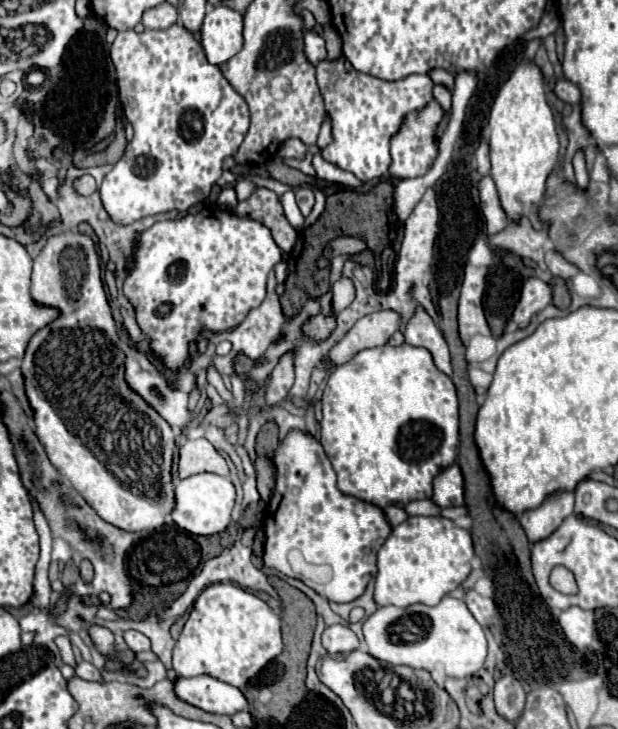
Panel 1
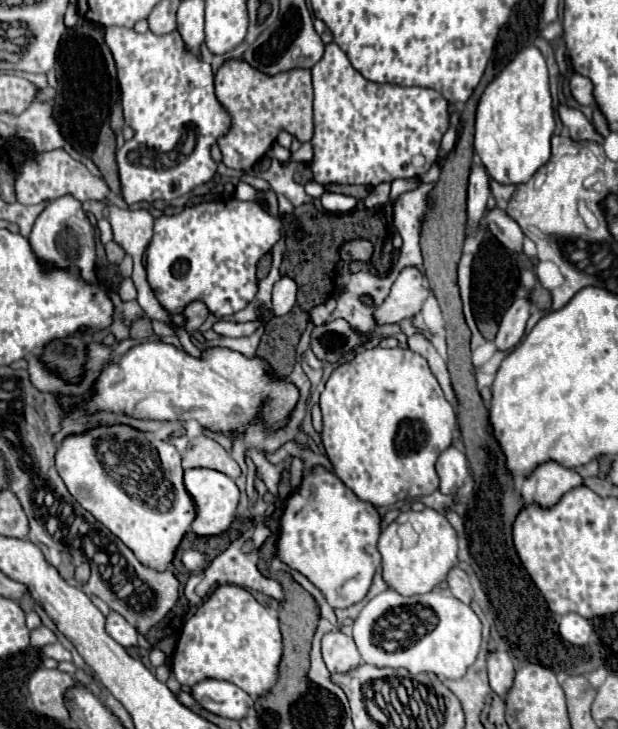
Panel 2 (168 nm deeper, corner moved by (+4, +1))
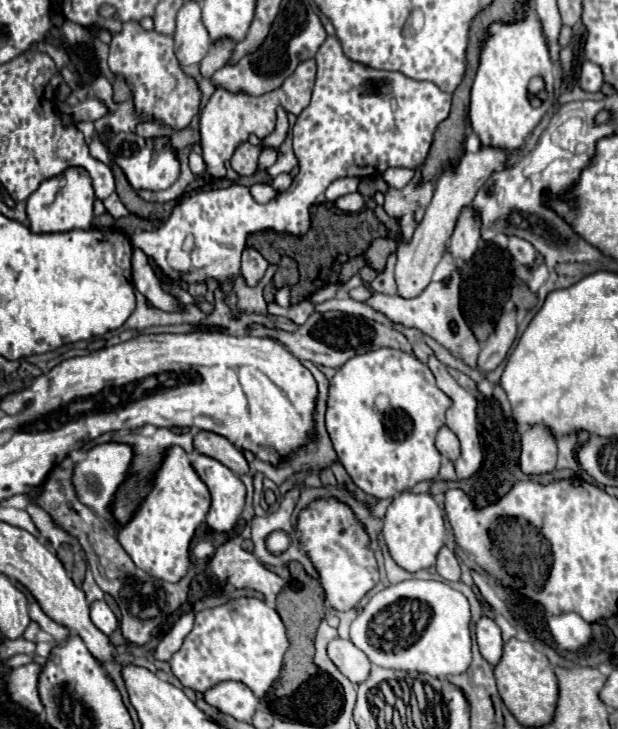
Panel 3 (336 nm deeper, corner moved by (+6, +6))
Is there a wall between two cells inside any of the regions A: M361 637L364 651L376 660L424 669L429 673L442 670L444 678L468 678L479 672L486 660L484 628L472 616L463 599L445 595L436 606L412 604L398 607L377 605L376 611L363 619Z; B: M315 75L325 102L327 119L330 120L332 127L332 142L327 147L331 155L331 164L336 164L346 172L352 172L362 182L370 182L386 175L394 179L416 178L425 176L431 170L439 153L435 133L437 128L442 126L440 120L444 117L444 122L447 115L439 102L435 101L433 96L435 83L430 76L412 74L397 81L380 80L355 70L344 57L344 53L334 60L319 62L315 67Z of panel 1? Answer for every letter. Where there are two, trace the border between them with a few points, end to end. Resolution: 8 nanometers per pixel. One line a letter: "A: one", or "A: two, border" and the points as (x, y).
A: one
B: two, border (434, 101), (431, 100), (418, 111), (410, 112), (391, 138), (388, 174)

